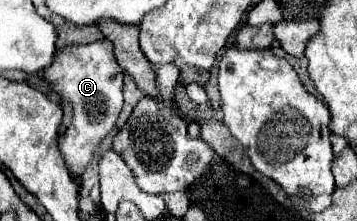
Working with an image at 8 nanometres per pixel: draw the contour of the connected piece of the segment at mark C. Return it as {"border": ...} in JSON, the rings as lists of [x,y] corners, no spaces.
{"border":[[[105,39],[89,45],[61,49],[53,63],[43,71],[43,79],[55,93],[73,105],[75,115],[71,125],[59,137],[59,147],[65,155],[67,169],[75,175],[81,175],[89,165],[99,141],[115,127],[117,115],[123,109],[123,69],[113,55],[113,45]]]}

